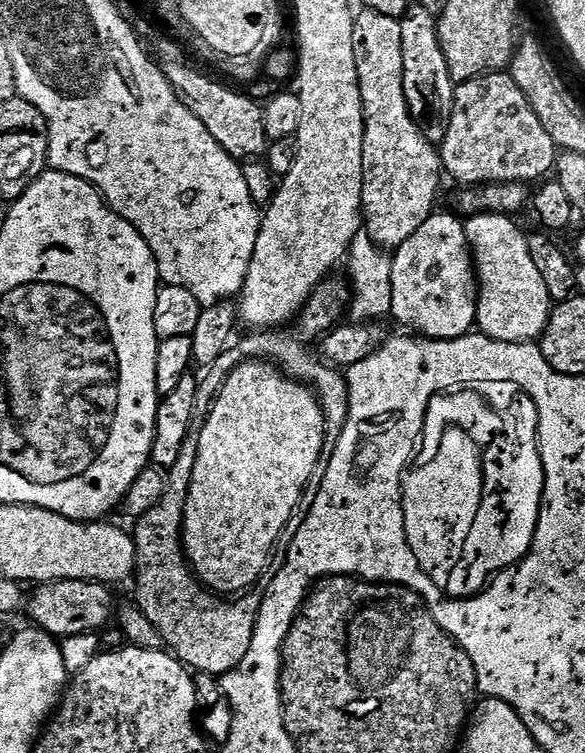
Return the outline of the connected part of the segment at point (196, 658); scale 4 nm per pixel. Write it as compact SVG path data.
M161 498L147 514L135 521L136 532L136 600L135 607L140 609L146 618L150 618L150 626L158 630L163 638L167 651L175 656L181 664L193 673L205 672L208 676L223 677L225 672L237 668L252 645L252 634L256 625L257 609L248 598L221 598L205 588L190 567L190 561L184 554L184 511L186 498Z

